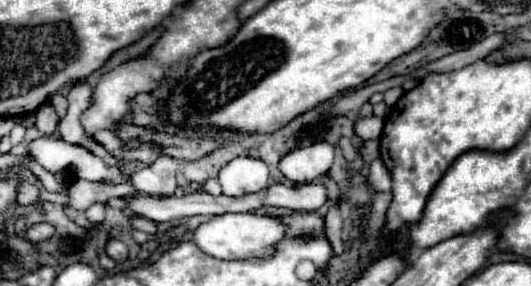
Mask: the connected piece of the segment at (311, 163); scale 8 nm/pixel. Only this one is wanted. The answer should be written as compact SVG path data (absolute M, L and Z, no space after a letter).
M325 142L309 144L305 148L293 148L279 160L279 170L293 184L307 184L323 176L333 164L333 146Z

